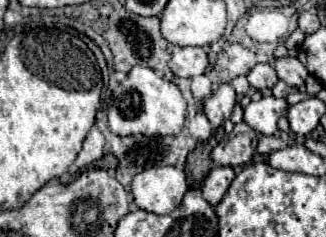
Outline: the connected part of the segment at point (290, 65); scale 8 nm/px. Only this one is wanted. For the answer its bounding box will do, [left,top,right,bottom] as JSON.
[275,57,309,87]

